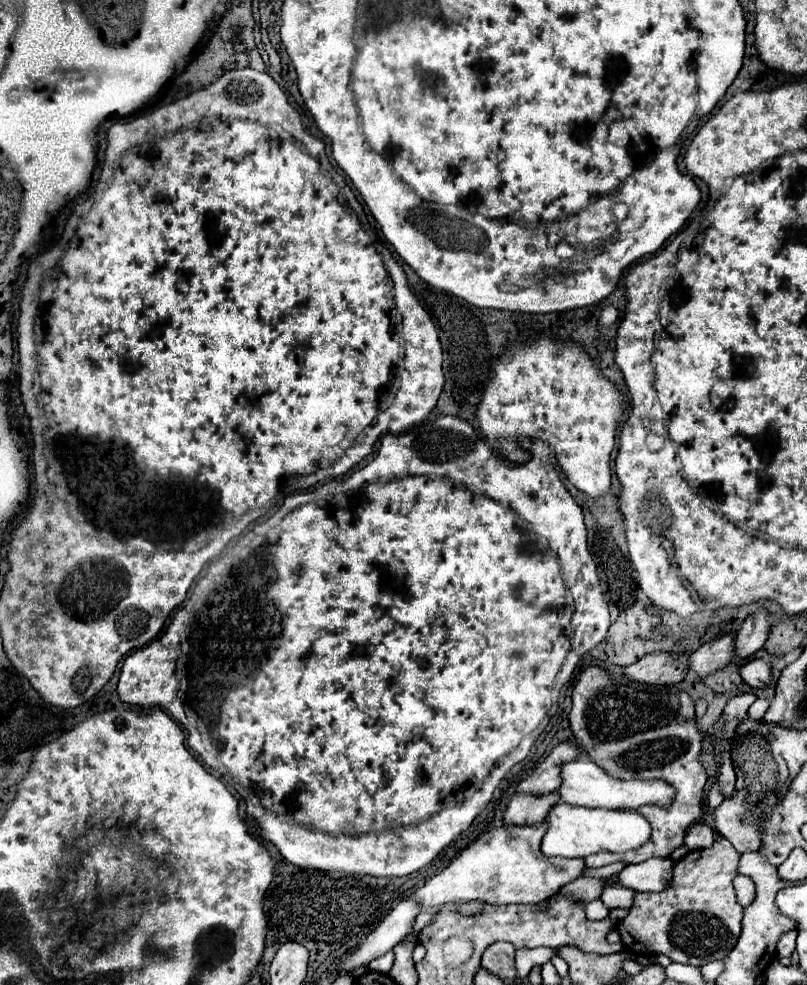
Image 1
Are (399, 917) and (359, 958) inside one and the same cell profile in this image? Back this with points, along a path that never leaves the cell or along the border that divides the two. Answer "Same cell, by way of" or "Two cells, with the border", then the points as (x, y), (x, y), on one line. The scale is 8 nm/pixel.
Same cell, by way of (382, 939)

